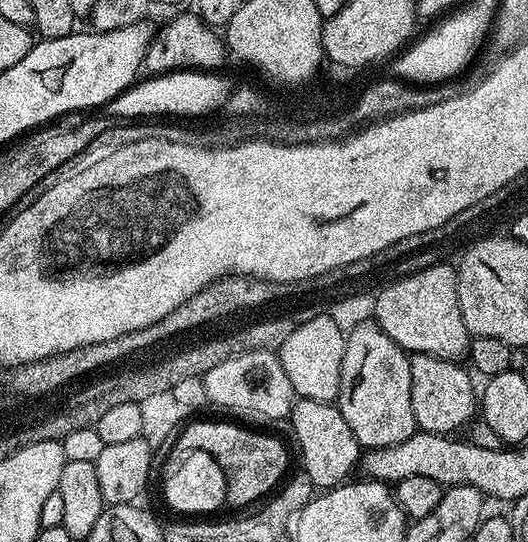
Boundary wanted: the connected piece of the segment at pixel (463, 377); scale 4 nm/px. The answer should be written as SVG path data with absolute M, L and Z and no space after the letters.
M413 354L409 359L411 364L411 406L415 412L418 427L427 433L452 435L461 432L465 425L472 420L473 414L479 410L479 390L473 387L469 379L470 371L461 367L462 363L448 358L436 358L434 354Z

